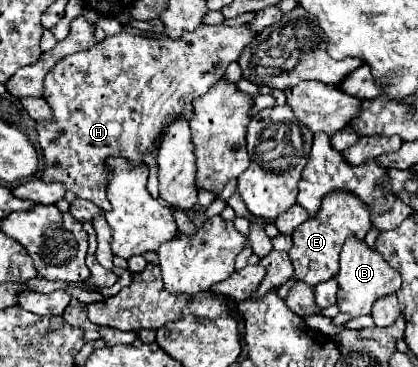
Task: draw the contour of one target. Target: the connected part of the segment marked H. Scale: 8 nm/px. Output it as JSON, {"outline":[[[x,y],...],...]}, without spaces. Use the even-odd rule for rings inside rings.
{"outline":[[[225,24],[201,26],[201,30],[193,30],[181,40],[171,40],[169,36],[149,38],[121,32],[97,42],[93,48],[83,50],[81,54],[63,58],[45,76],[45,100],[53,108],[53,120],[37,122],[39,146],[43,148],[43,154],[47,158],[47,168],[41,178],[45,182],[61,182],[77,198],[89,200],[103,212],[107,212],[109,200],[105,196],[105,160],[109,156],[123,156],[133,164],[141,164],[141,154],[147,152],[153,142],[159,142],[159,134],[165,122],[169,122],[169,114],[185,114],[185,118],[191,118],[191,102],[197,96],[205,94],[217,80],[221,80],[227,66],[235,62],[257,36],[259,32],[255,32],[249,24],[237,28]]]}

